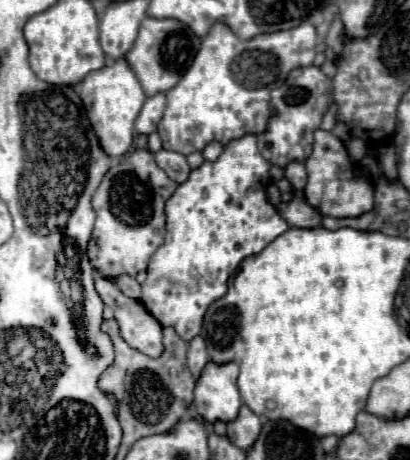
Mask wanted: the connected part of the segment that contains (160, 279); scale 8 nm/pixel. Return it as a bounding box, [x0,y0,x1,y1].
[141,136,289,342]

